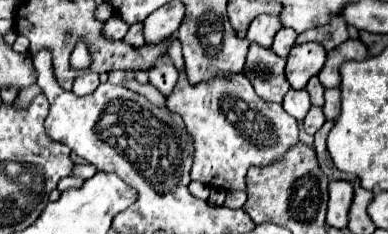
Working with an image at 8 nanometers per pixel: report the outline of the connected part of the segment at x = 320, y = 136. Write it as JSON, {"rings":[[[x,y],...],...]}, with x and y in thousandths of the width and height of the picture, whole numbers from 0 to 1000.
{"rings":[[[840,513],[835,538],[809,573],[809,641],[814,641],[814,667],[820,667],[820,701],[825,701],[830,735],[840,735],[840,752],[851,752],[851,769],[897,769],[897,778],[907,778],[918,752],[876,735],[871,718],[861,718],[861,701],[851,684],[851,658],[845,658],[845,632],[840,632],[840,581],[845,581],[856,538],[861,538],[861,521]]]}

